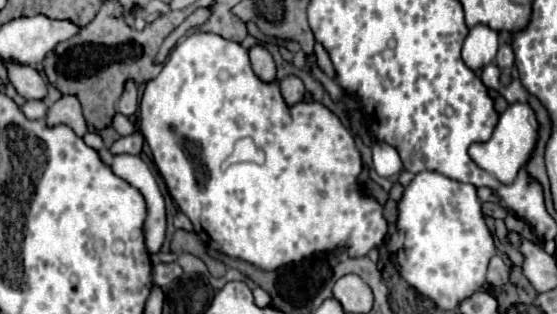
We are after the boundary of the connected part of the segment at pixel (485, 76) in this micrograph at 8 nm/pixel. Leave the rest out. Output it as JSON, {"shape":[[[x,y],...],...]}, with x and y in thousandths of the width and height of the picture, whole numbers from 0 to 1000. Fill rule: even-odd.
{"shape":[[[874,204],[874,210],[867,217],[867,236],[864,236],[867,268],[871,268],[874,280],[892,287],[892,280],[896,280],[896,229],[899,229],[899,223],[896,223],[889,204]]]}

